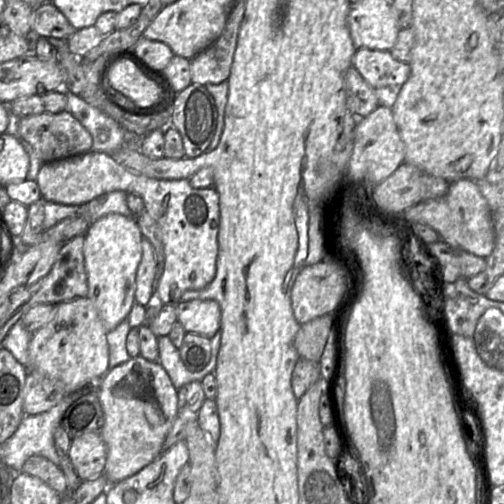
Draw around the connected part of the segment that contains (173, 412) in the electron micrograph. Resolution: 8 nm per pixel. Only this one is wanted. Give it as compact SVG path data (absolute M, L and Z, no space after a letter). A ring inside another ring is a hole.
M138 355L109 369L100 379L97 393L104 414L103 425L99 433L107 448L104 475L110 485L134 475L162 453L164 440L179 413L178 390L158 361L152 362Z

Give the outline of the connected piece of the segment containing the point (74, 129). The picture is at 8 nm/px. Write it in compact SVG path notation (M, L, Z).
M66 110L60 113L41 113L21 118L19 138L33 147L43 163L81 155L92 150L91 134Z

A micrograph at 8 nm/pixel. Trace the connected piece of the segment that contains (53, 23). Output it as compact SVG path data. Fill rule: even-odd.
M52 2L43 3L34 9L32 29L41 37L67 41L76 31Z

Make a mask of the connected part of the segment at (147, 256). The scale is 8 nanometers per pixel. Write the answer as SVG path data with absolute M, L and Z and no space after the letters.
M143 237L142 258L136 273L135 302L147 306L153 296L153 283L156 274L156 257L151 242Z

